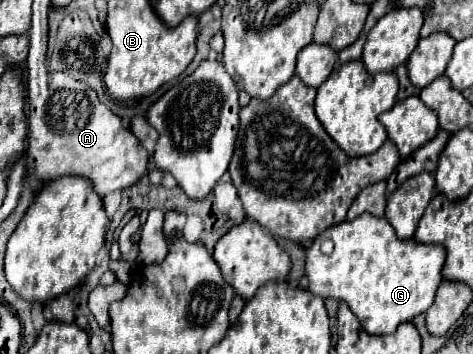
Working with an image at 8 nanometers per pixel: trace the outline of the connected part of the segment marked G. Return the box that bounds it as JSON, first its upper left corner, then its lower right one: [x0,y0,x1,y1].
[306,214,446,336]

